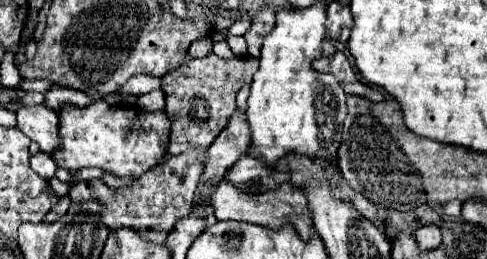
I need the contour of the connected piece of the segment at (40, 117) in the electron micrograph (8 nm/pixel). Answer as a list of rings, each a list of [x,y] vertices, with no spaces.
[[[20,105],[16,111],[18,127],[24,135],[40,145],[40,151],[52,155],[60,147],[58,113],[42,105]]]

